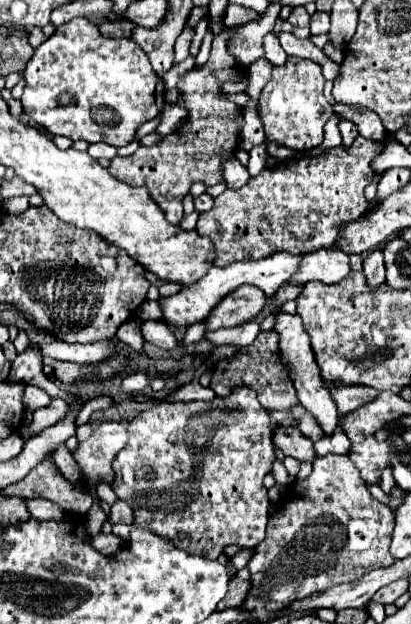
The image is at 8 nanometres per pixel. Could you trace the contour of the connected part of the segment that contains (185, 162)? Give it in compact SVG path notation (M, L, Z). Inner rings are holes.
M241 25L223 27L213 39L209 61L203 67L193 67L181 75L177 89L183 99L183 109L187 111L187 123L177 131L165 135L159 143L151 147L139 147L129 157L115 157L109 163L109 173L131 187L147 187L151 199L165 213L171 225L179 225L183 219L183 197L193 183L203 183L205 187L223 181L223 163L235 159L235 149L239 143L239 133L245 125L243 107L225 99L221 85L225 81L239 79L245 69L229 53L229 43Z

